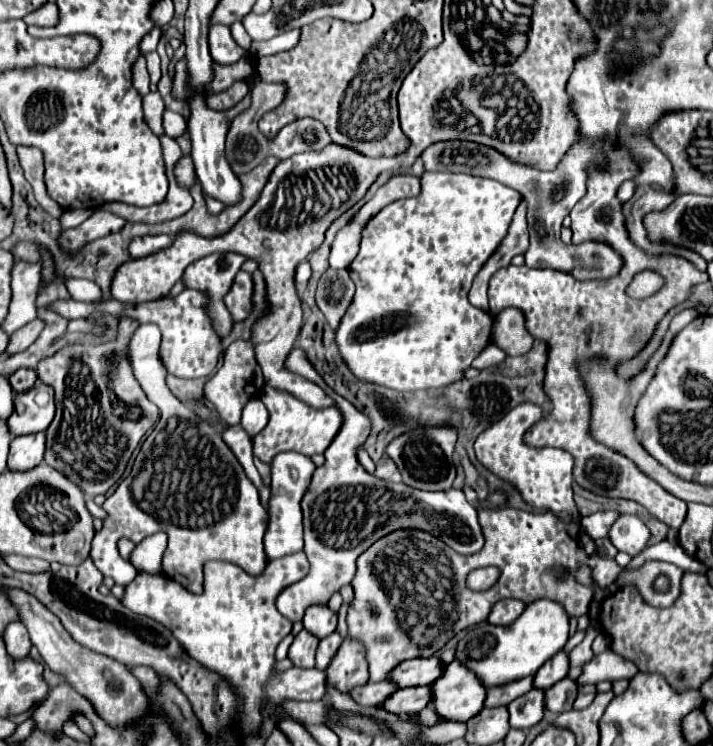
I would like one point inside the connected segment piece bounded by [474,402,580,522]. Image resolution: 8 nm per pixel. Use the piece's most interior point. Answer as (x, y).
(544, 475)

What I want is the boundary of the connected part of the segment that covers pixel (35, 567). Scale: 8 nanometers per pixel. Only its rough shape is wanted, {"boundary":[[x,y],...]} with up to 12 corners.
{"boundary":[[2,556],[12,570],[20,572],[50,570],[40,558]]}

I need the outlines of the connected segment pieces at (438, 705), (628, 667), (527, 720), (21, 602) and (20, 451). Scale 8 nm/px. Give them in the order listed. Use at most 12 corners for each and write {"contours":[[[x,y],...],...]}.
{"contours":[[[460,660],[432,684],[446,720],[466,722],[484,708],[486,686]],[[610,648],[594,656],[578,684],[632,678],[636,664]],[[544,690],[508,704],[510,726],[528,730],[544,716]],[[6,590],[30,640],[106,722],[148,712],[124,664],[76,644],[34,596]],[[44,432],[16,436],[8,468],[30,470],[44,460]]]}

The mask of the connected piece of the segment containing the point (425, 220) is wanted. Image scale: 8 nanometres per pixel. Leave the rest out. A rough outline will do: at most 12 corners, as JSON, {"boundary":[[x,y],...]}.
{"boundary":[[424,172],[362,232],[336,330],[392,390],[464,378],[520,192]]}

